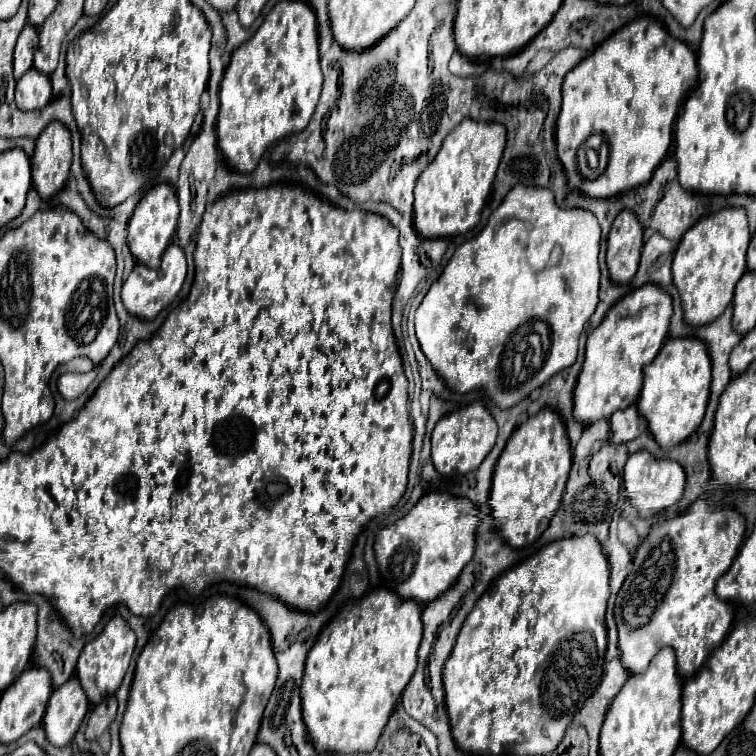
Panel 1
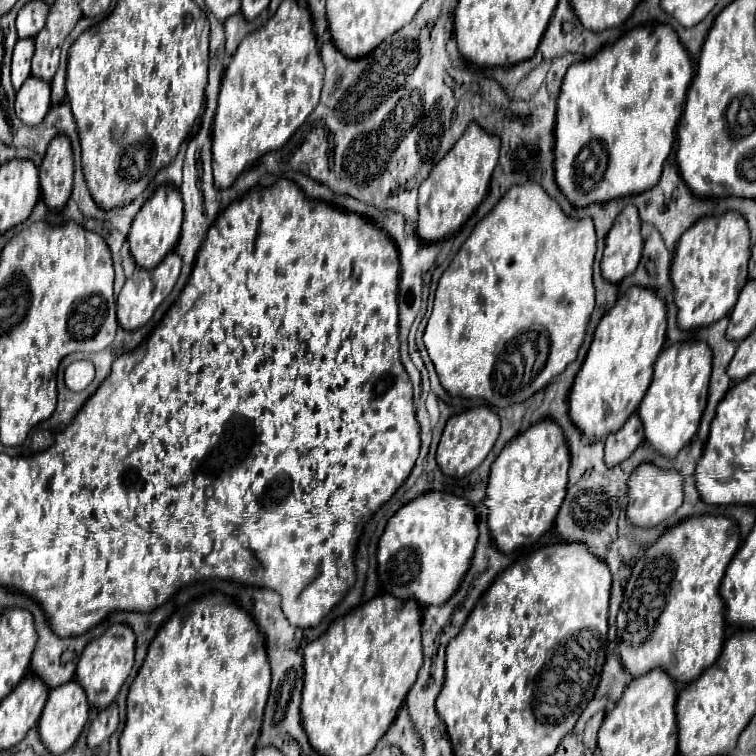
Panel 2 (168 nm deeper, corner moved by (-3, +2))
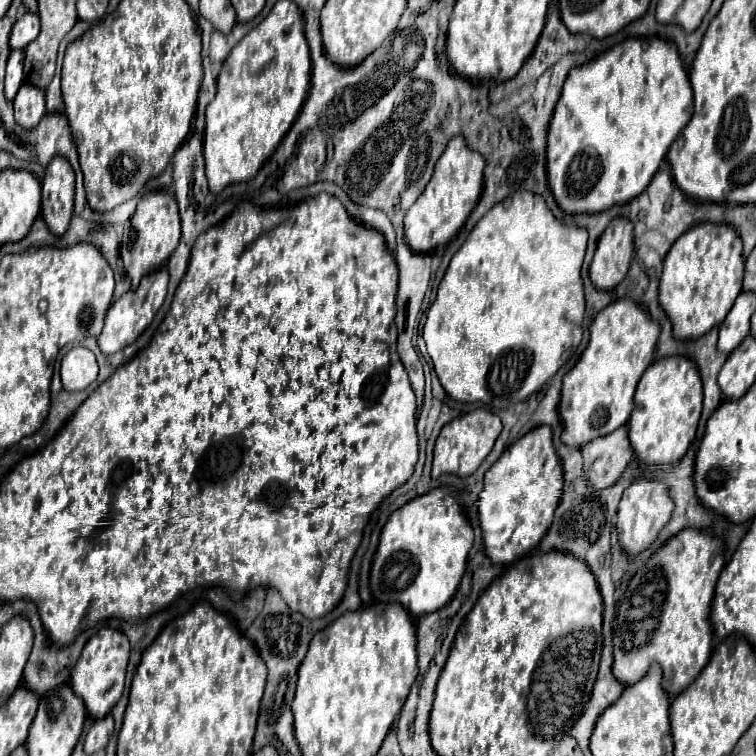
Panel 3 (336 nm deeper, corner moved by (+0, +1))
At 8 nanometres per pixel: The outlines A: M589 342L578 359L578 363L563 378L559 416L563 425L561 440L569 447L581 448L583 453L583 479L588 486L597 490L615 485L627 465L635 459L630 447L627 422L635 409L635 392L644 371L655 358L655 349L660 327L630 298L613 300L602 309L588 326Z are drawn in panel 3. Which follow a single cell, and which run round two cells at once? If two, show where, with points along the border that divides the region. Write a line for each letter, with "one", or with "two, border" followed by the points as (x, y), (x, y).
A: two, border (626, 426), (620, 426), (608, 434), (595, 437), (581, 448)

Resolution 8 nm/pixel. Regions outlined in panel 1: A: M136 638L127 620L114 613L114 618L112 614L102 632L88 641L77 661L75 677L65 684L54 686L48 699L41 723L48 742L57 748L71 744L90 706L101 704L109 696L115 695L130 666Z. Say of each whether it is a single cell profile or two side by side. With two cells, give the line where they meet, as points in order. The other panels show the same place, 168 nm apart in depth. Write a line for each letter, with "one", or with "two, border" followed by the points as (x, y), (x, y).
A: two, border (76, 676), (83, 691), (90, 705)

